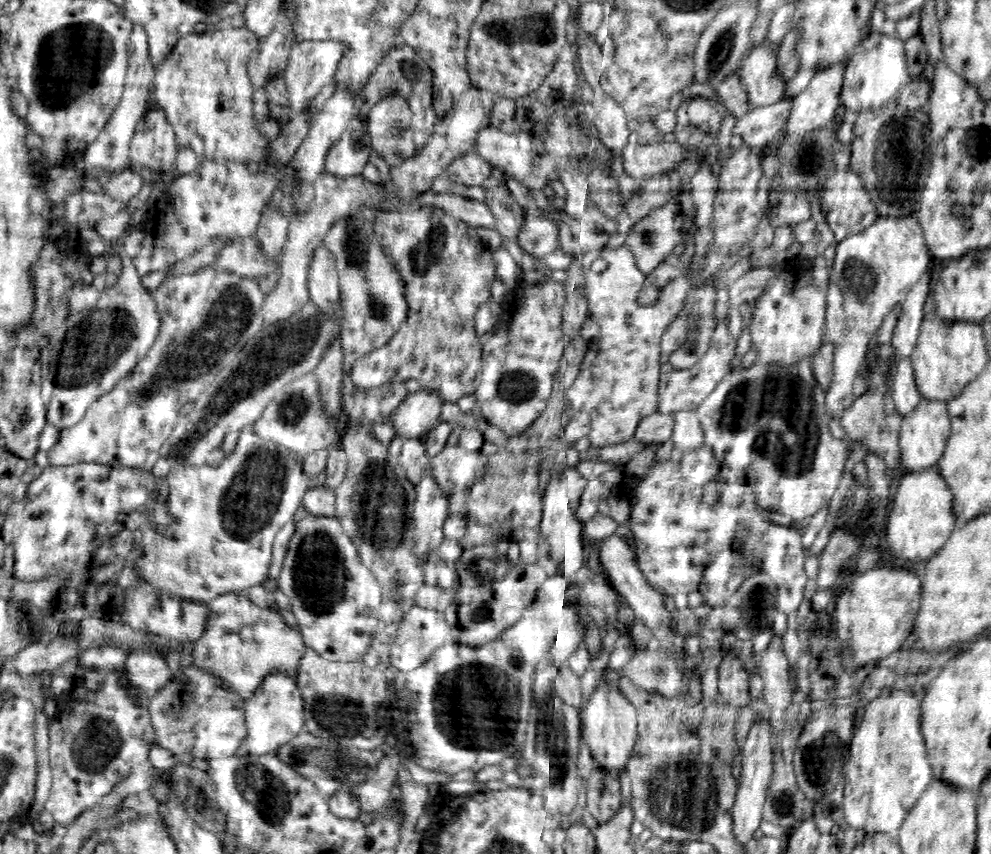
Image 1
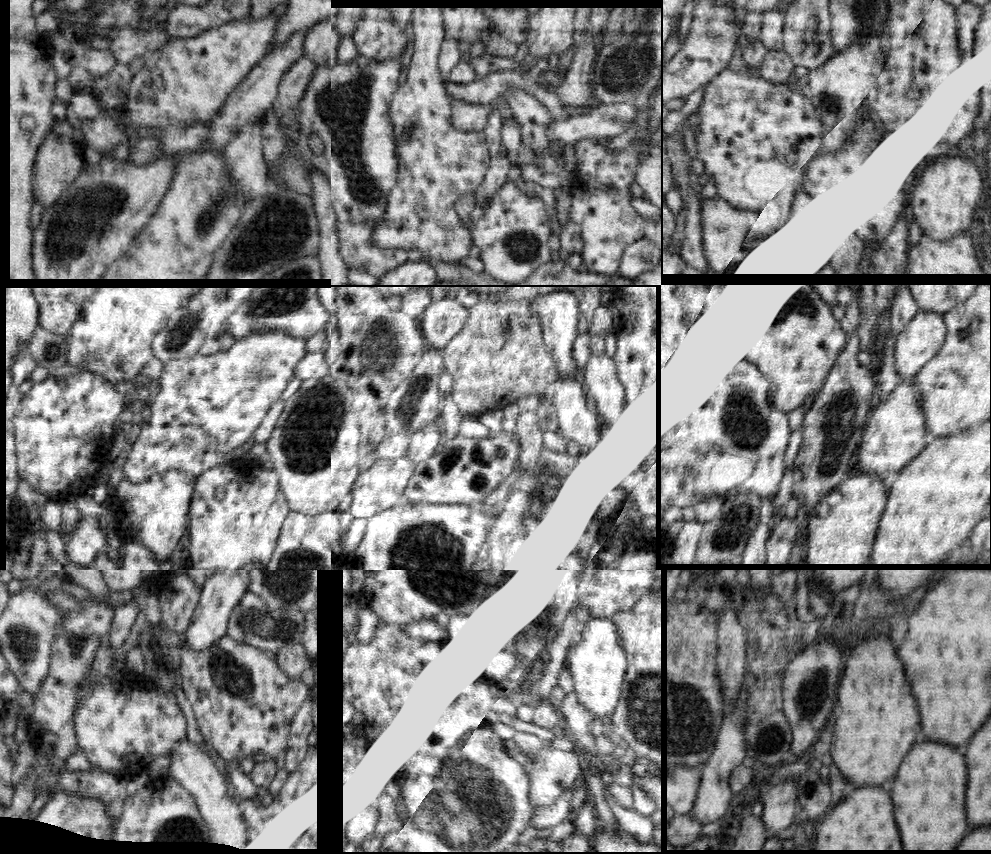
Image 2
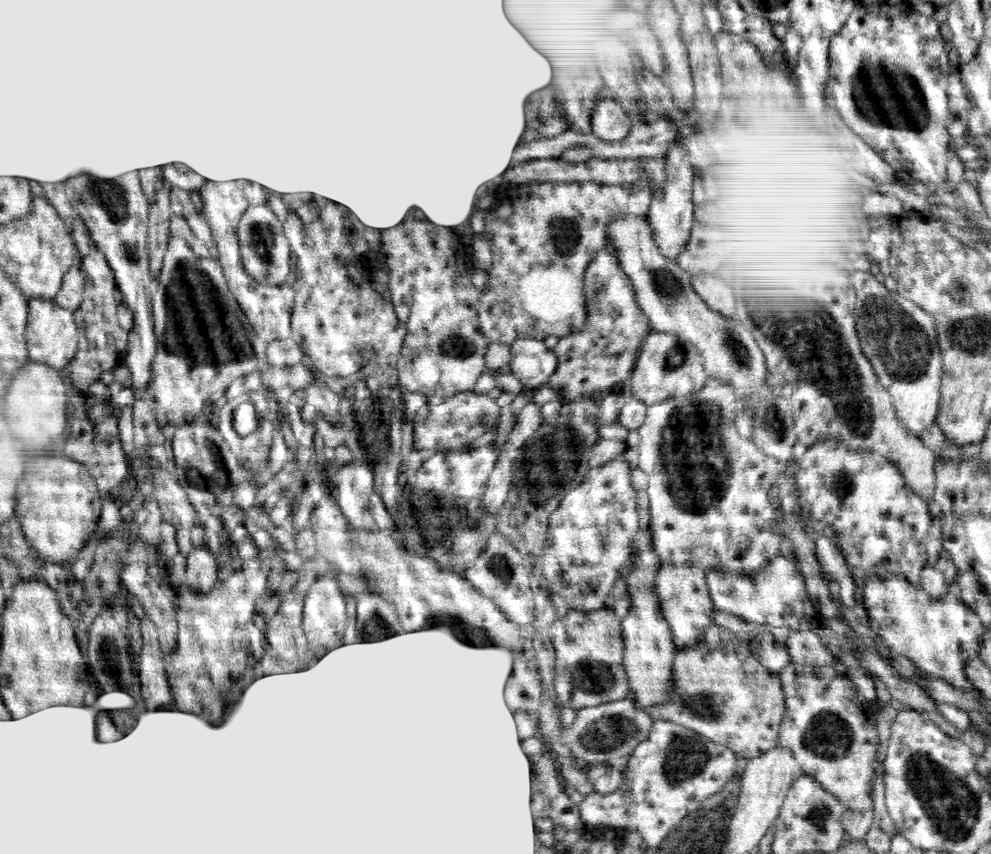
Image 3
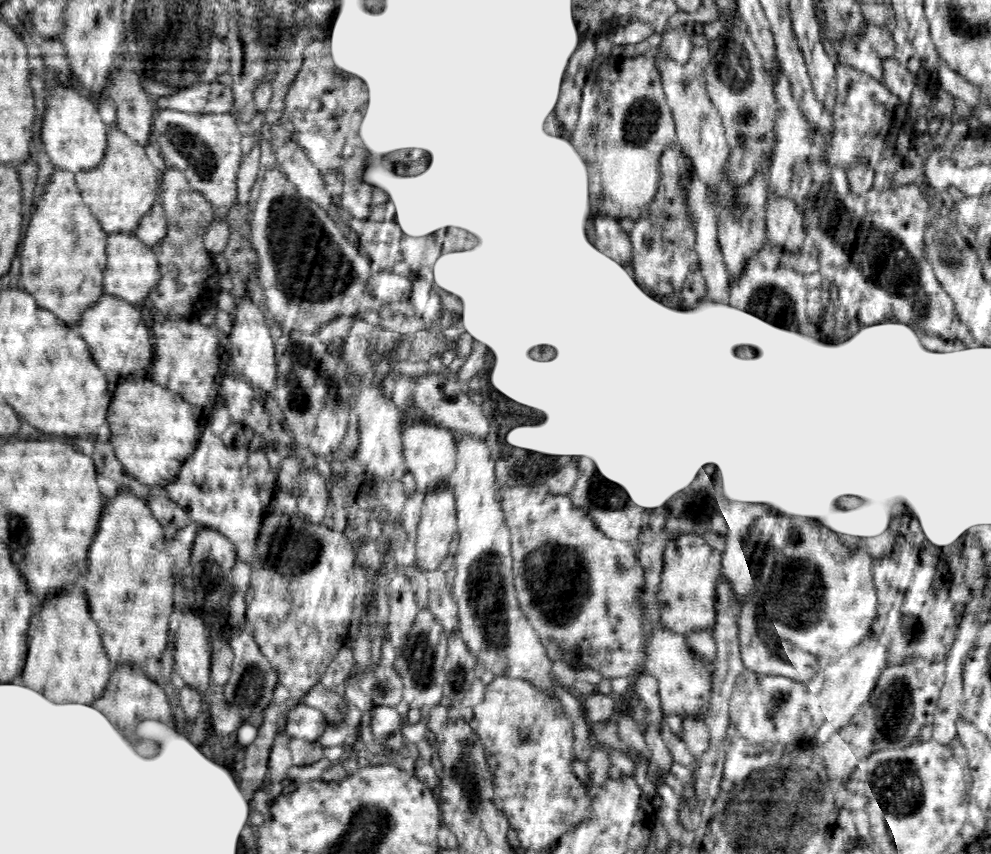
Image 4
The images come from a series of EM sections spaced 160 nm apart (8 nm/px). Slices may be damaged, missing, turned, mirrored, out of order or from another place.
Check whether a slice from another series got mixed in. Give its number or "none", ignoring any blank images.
none

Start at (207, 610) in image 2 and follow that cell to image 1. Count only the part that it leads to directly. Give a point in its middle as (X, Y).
(273, 716)

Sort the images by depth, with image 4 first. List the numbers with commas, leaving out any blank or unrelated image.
4, 3, 1, 2

